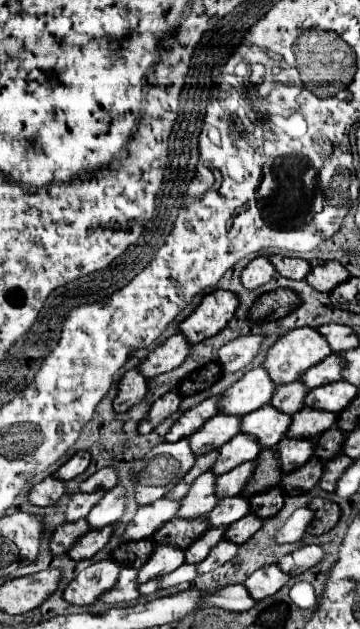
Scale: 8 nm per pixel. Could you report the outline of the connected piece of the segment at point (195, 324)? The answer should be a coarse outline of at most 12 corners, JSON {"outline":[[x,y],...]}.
{"outline":[[217,289],[181,323],[189,343],[217,335],[233,319],[239,297]]}

